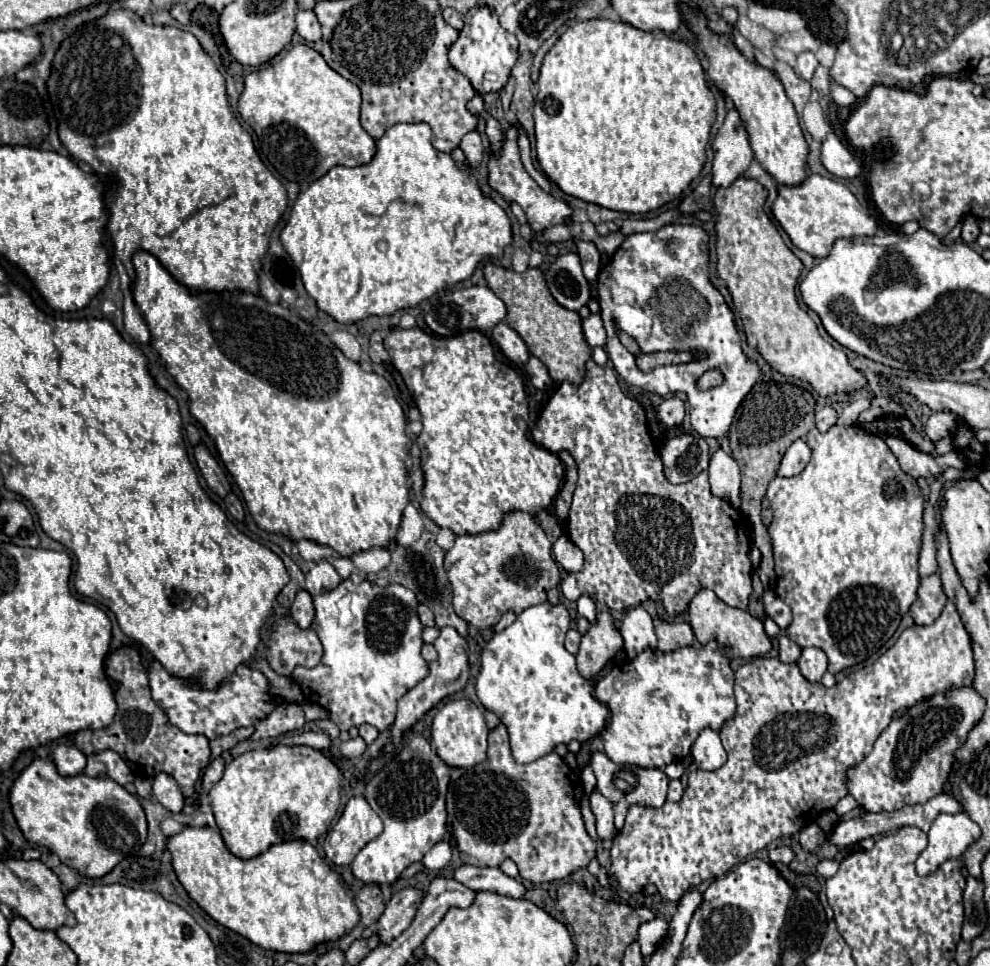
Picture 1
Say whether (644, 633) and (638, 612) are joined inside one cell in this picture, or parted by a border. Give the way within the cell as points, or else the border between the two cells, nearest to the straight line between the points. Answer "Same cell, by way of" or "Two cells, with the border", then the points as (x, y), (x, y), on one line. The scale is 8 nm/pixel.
Same cell, by way of (639, 631)

